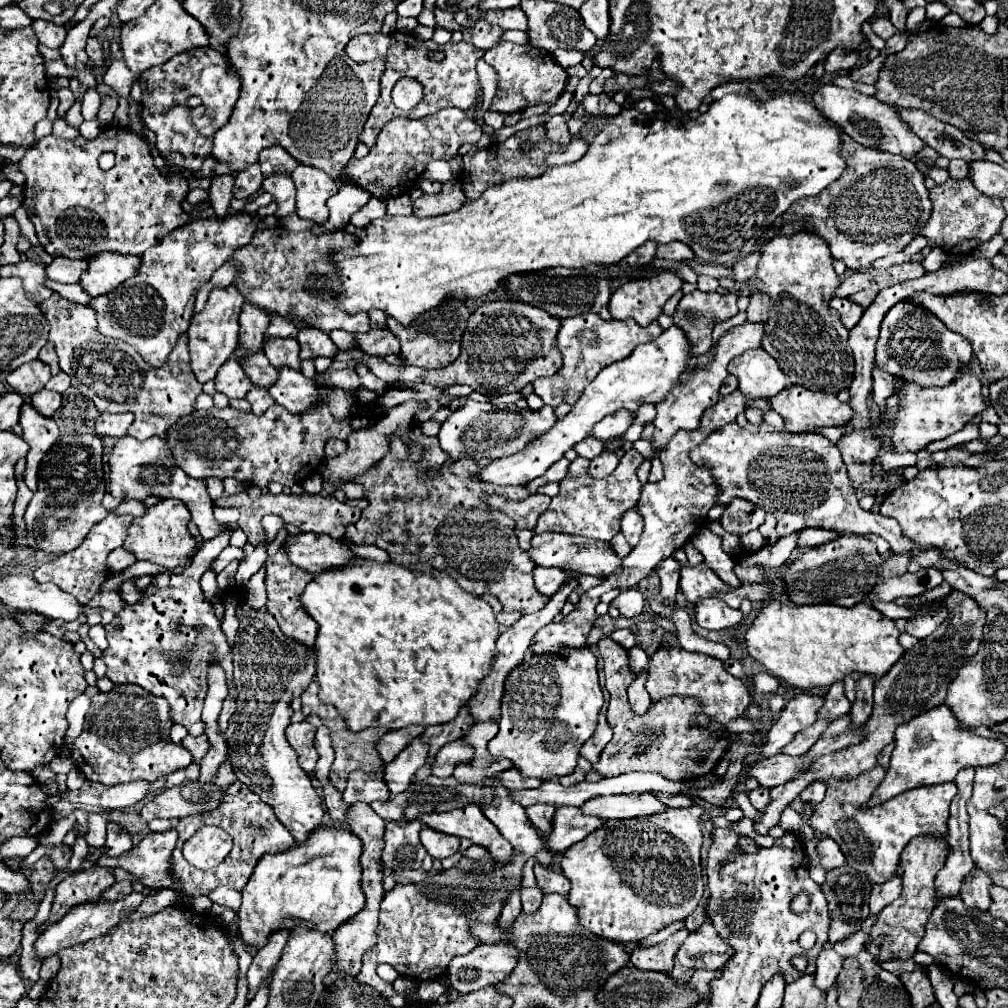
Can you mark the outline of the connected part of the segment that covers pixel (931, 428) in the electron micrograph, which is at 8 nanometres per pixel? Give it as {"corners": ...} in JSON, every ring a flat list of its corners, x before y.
{"corners":[[960,368,956,380,944,388,920,388,920,384,904,384,904,380,900,380,896,396,900,402,898,412,890,422,890,440,898,452,918,452,926,444,962,430,964,424,986,408,982,400,980,376,966,368]]}

